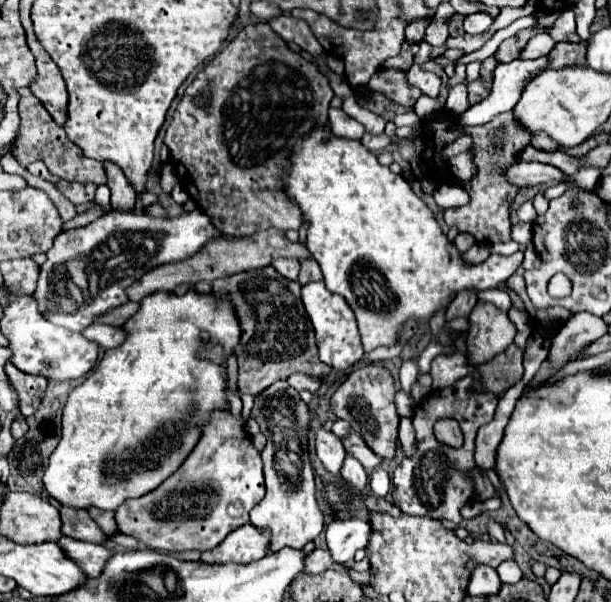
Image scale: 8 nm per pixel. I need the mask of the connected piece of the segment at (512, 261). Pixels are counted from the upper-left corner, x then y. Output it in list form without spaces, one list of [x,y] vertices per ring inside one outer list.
[[[314,128],[306,140],[296,144],[290,160],[292,168],[290,174],[284,176],[284,186],[288,196],[298,202],[304,220],[310,220],[306,246],[324,272],[326,288],[348,300],[348,306],[356,316],[366,352],[372,352],[378,346],[390,348],[402,344],[400,334],[408,320],[424,324],[440,310],[446,310],[454,294],[462,290],[480,292],[496,288],[522,264],[522,252],[512,256],[490,254],[480,264],[464,262],[460,250],[440,230],[434,212],[414,194],[410,182],[406,182],[400,174],[392,174],[390,168],[380,166],[376,156],[368,152],[358,140],[336,138],[328,128]]]

